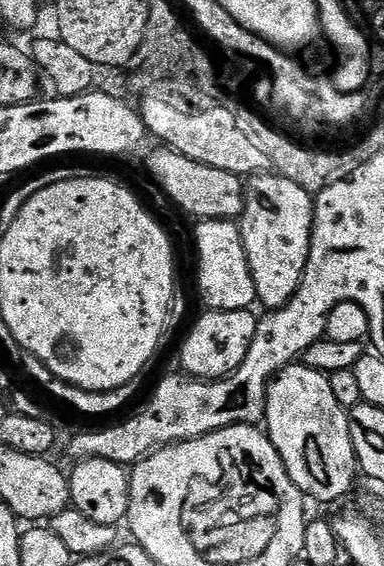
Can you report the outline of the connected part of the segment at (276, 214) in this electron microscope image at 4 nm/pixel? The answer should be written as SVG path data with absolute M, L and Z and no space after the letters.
M258 174L248 177L245 211L239 217L239 227L262 309L283 307L299 290L309 257L309 240L313 236L314 203L314 197L303 190L303 186L295 186L295 182L282 176Z

